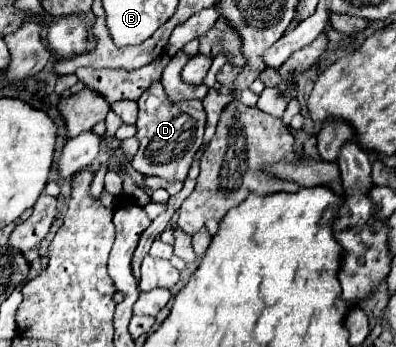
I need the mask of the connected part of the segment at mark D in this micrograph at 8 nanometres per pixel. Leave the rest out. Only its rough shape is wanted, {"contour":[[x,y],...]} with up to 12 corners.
{"contour":[[138,98],[134,170],[186,180],[202,144],[200,100]]}

